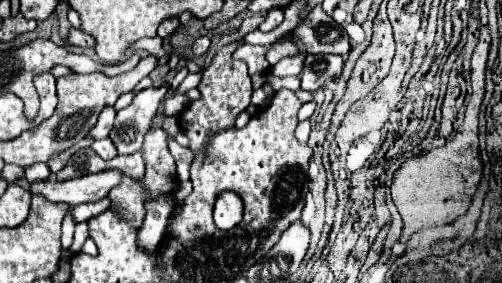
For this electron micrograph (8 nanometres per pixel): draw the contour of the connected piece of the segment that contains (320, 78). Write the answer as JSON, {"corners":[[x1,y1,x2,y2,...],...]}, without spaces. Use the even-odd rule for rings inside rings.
{"corners":[[307,55,301,71,301,89,317,91,343,71,341,55]]}

